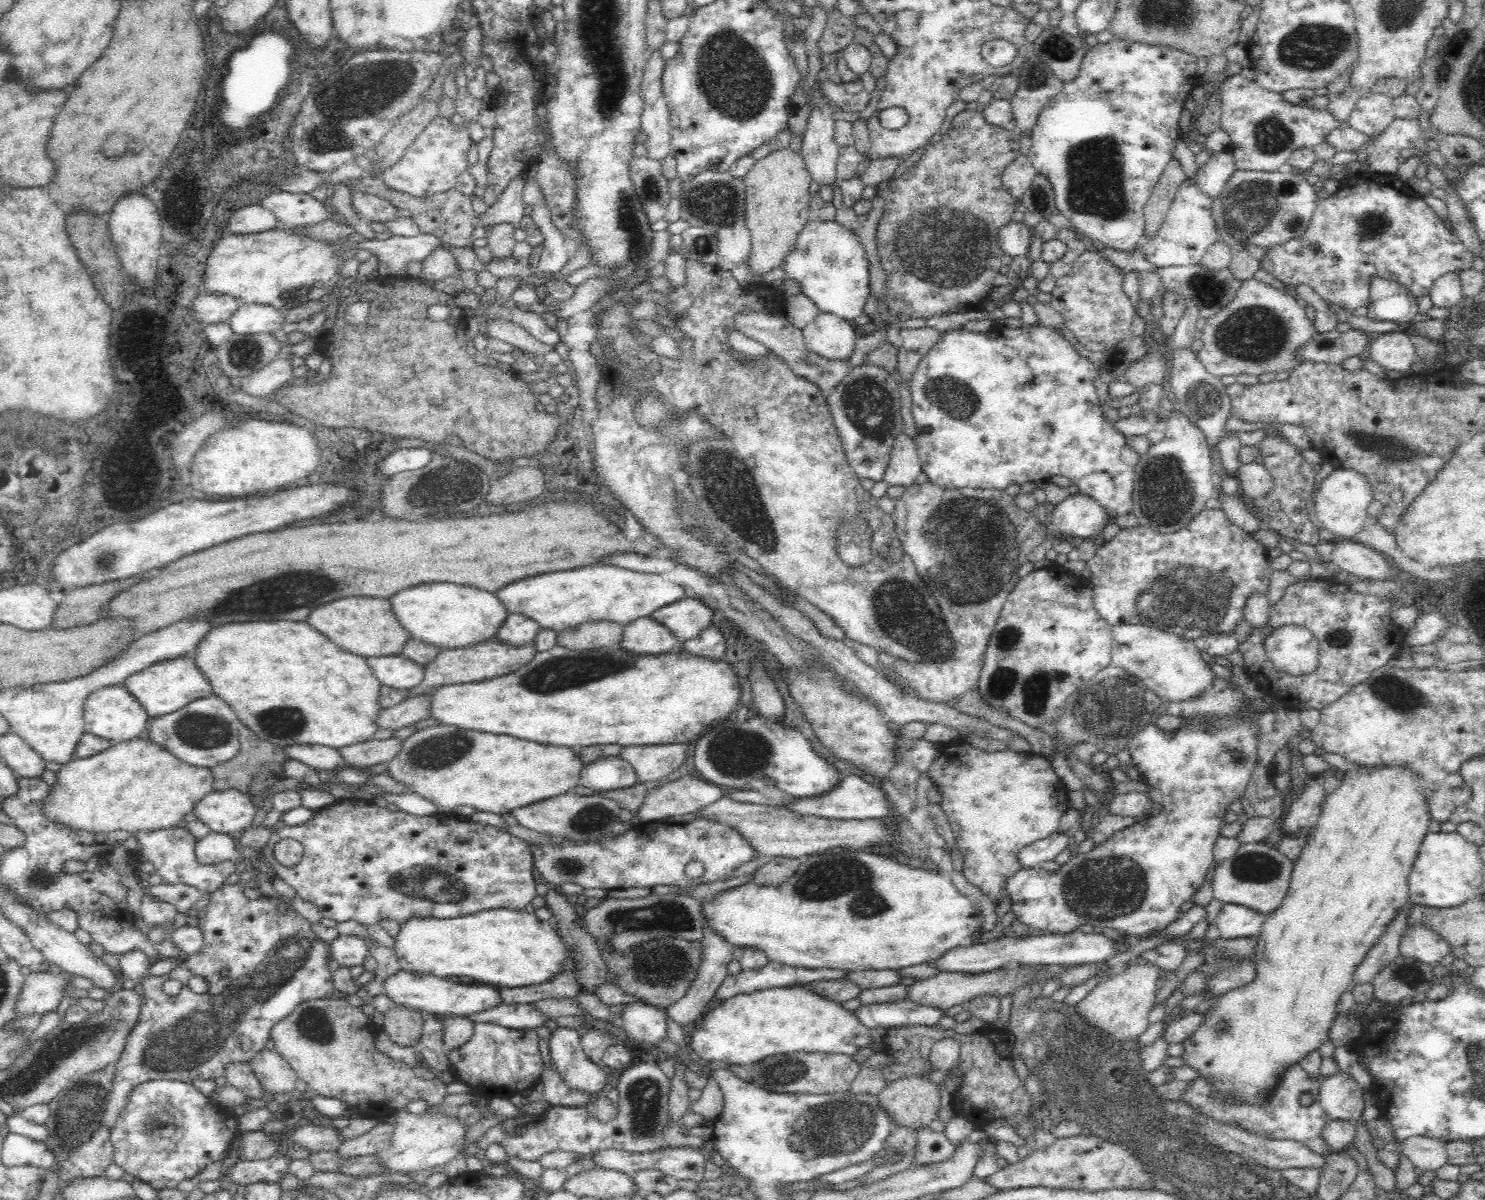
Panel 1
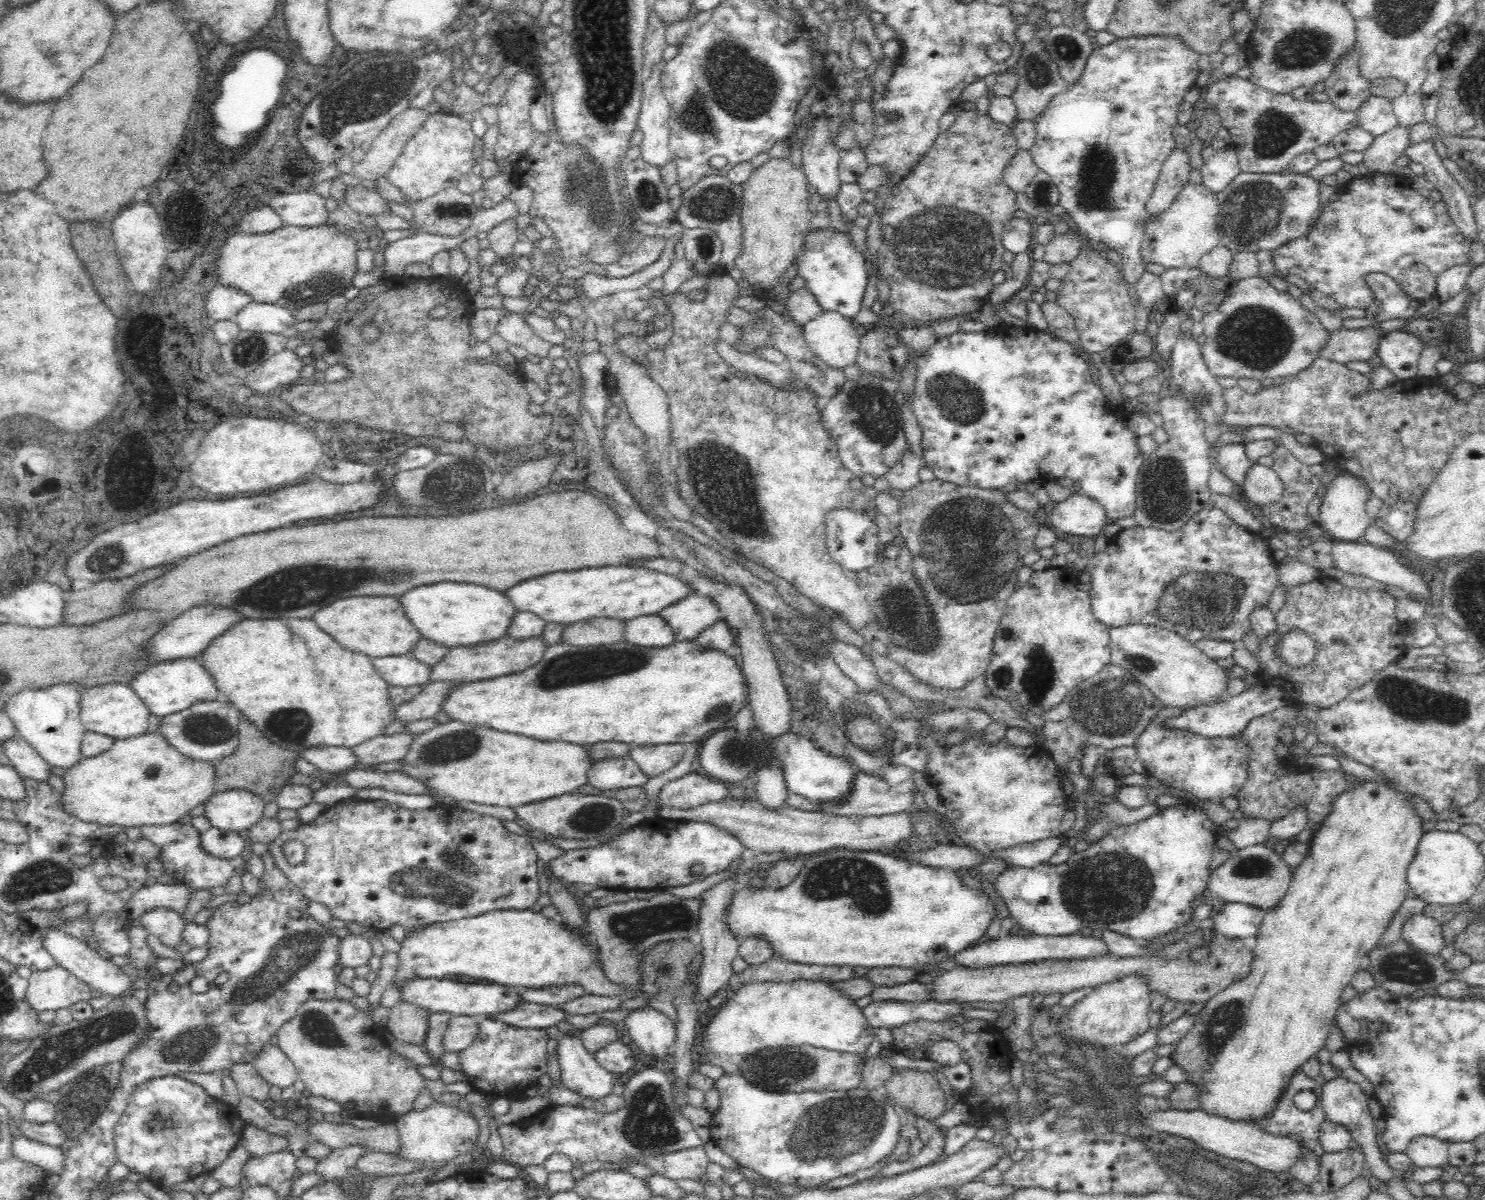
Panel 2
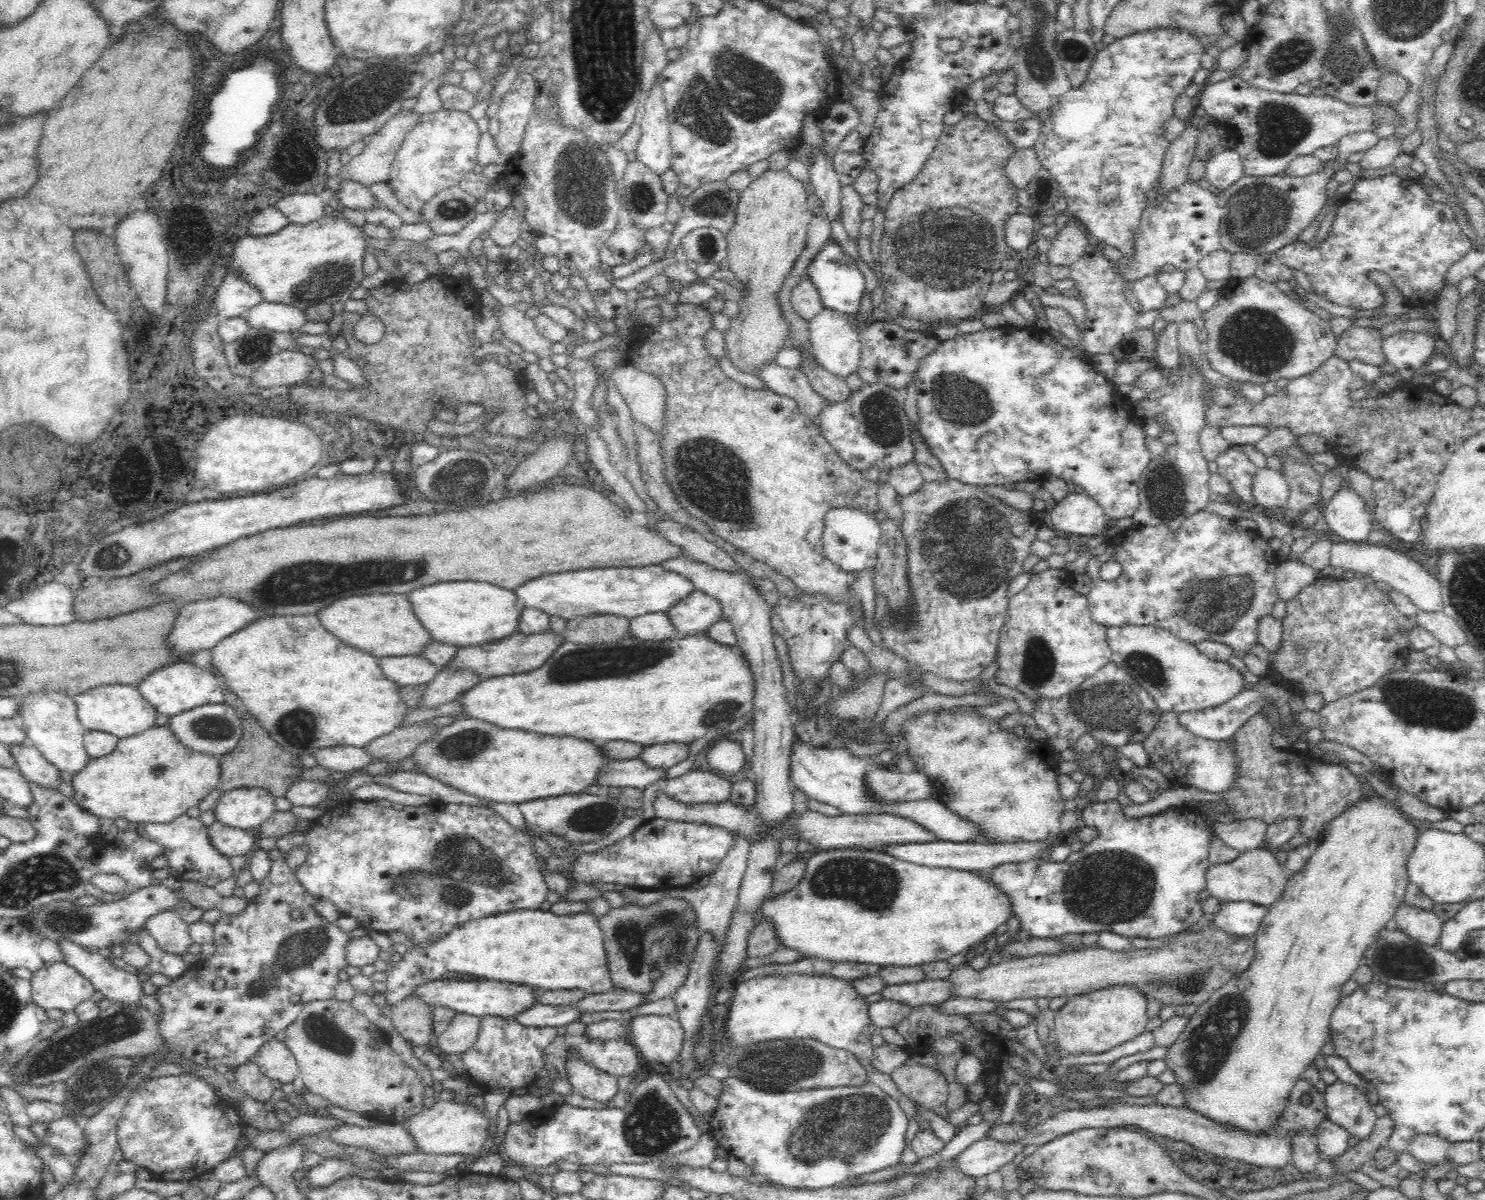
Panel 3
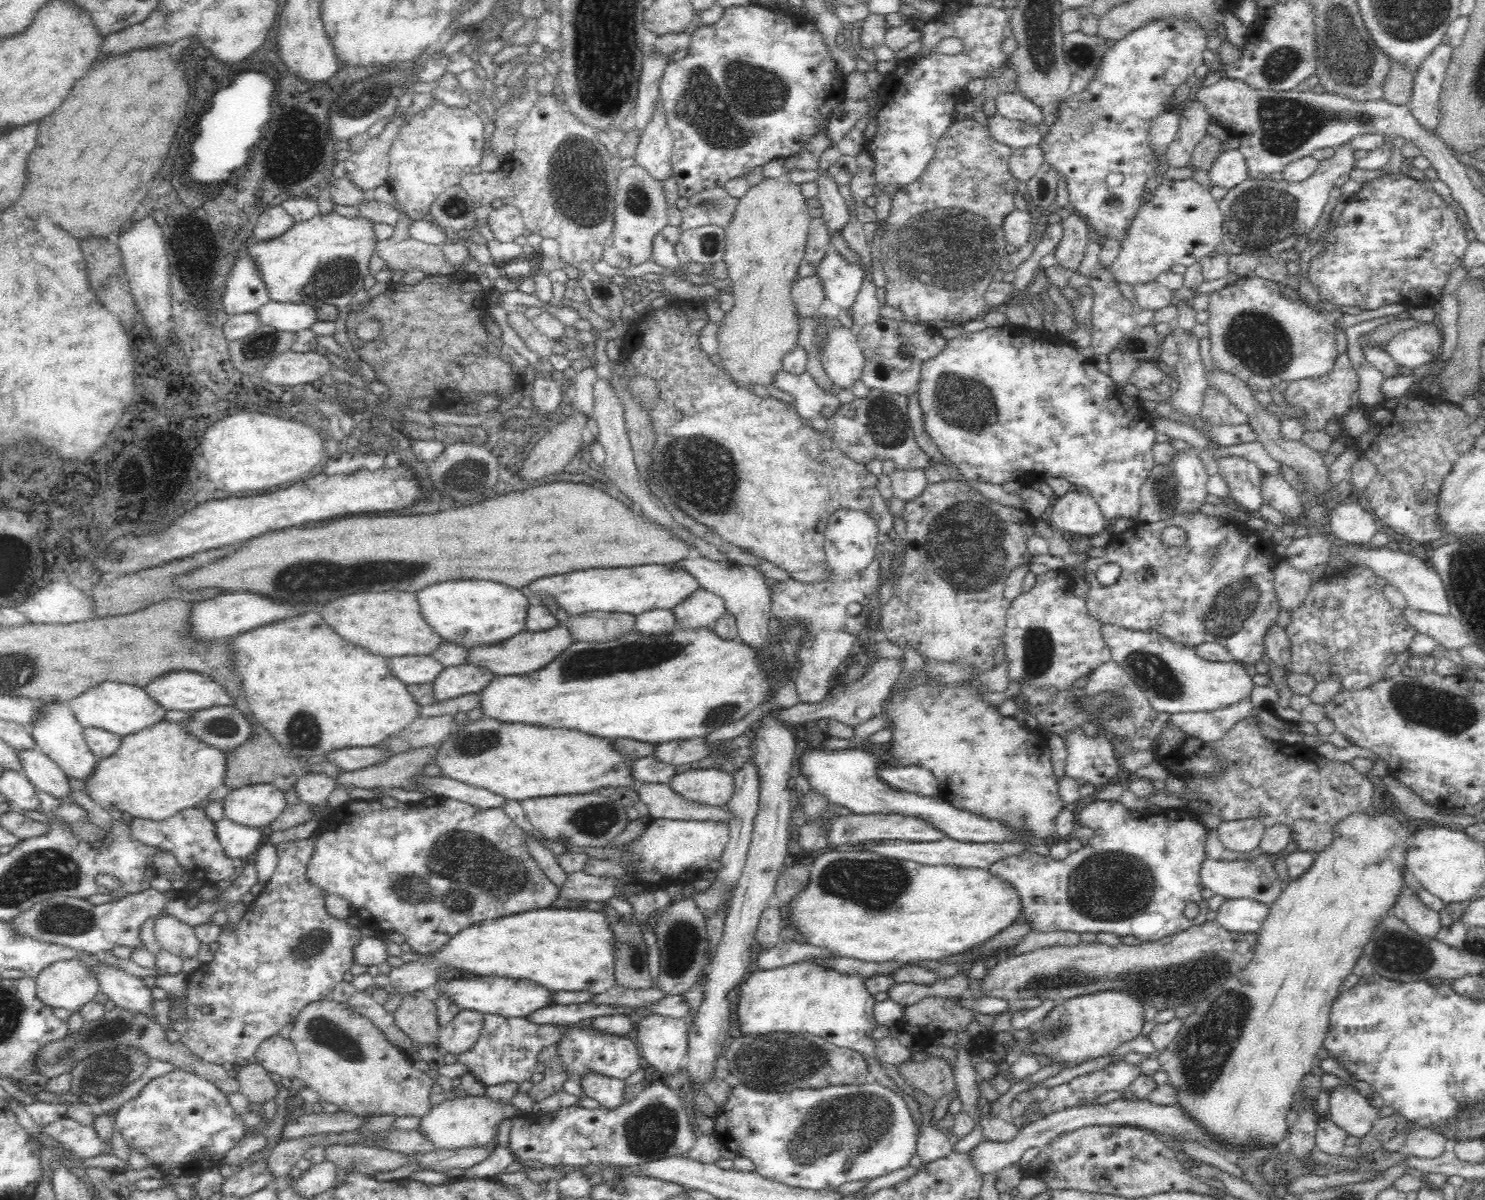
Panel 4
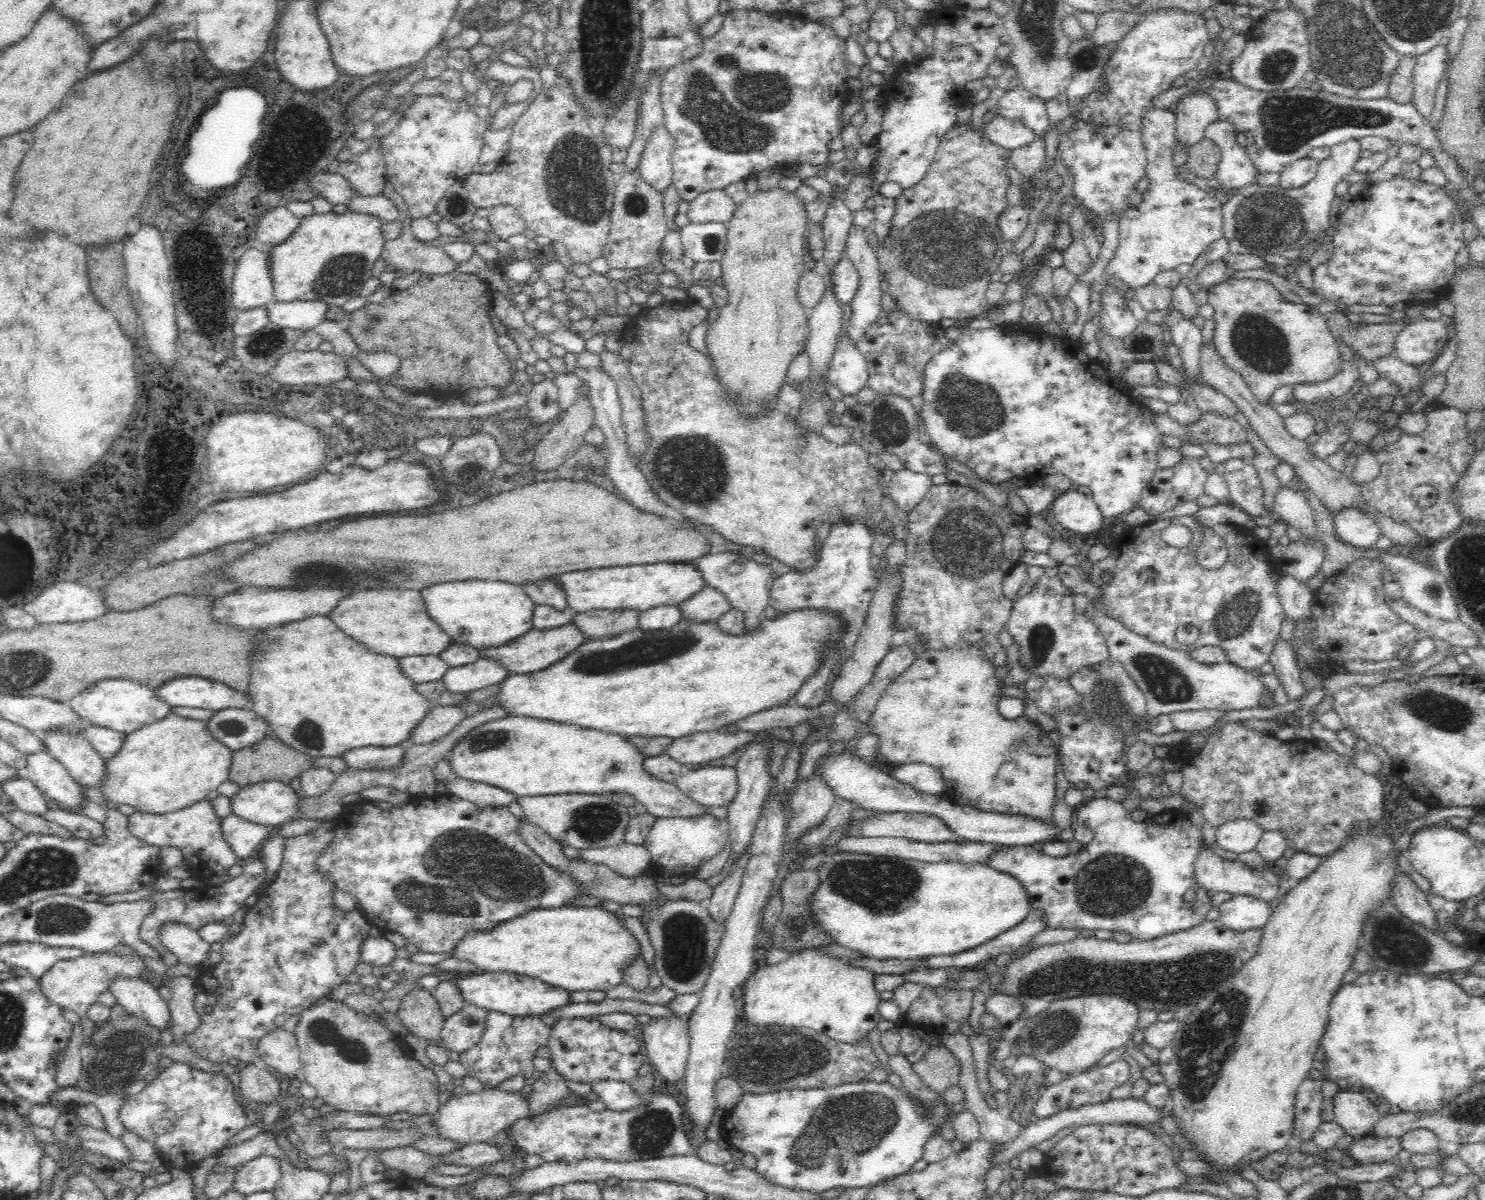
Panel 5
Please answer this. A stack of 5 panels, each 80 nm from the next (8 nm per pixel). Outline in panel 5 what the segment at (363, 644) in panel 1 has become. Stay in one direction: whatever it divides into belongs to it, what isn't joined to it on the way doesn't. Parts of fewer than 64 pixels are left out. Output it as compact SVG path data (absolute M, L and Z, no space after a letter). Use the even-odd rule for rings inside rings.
M390 588L364 590L356 596L348 596L329 618L344 634L366 645L372 652L398 658L414 655L438 655L453 645L452 635L431 618L420 589Z

